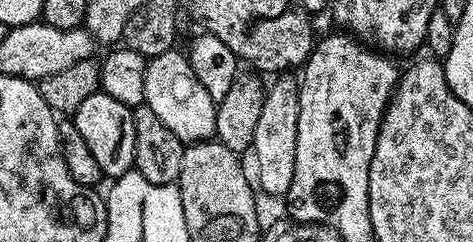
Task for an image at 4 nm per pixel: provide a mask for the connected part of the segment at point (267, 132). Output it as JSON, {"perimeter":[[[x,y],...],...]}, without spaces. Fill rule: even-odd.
{"perimeter":[[[289,76],[278,77],[274,82],[277,83],[274,86],[270,85],[265,91],[263,112],[255,128],[251,155],[253,154],[254,160],[257,161],[255,182],[260,193],[280,199],[291,188],[291,180],[295,176],[295,136],[299,132],[299,96],[298,83],[294,79],[292,82]]]}

